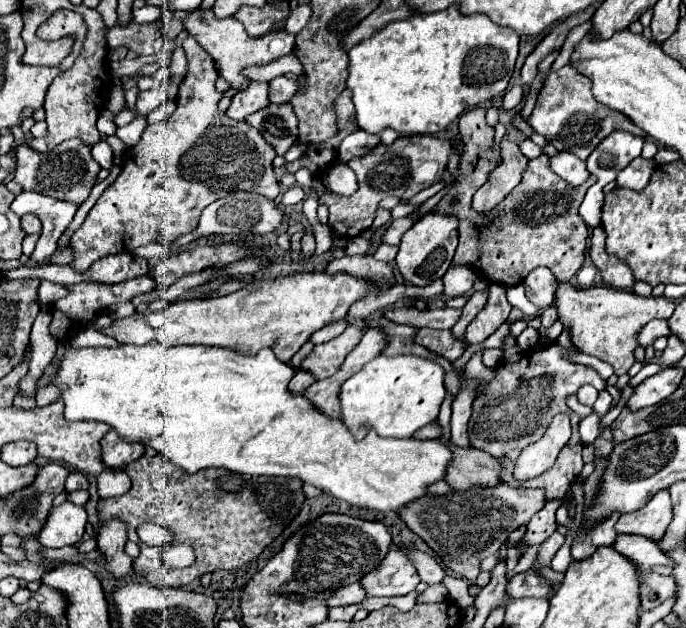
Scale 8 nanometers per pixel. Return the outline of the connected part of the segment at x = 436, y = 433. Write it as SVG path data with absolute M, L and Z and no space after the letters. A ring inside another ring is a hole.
M429 424L429 426L423 426L419 432L415 432L415 438L419 440L431 440L431 438L441 438L441 426L439 424Z

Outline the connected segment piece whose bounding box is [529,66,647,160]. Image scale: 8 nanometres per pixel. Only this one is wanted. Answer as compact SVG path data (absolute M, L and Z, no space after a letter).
M563 66L557 72L551 72L543 84L543 92L539 92L537 104L529 116L529 126L545 136L549 144L553 144L557 150L565 150L575 154L577 158L585 160L593 148L609 136L613 130L625 130L646 138L647 134L638 126L633 124L627 116L599 104L593 100L591 94L591 80L581 76L575 68Z

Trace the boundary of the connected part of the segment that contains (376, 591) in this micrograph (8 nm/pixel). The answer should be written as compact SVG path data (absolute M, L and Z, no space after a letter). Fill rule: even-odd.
M393 550L383 558L379 568L367 572L361 578L361 586L371 596L403 596L417 588L419 576L415 566L407 560L407 554L401 550Z

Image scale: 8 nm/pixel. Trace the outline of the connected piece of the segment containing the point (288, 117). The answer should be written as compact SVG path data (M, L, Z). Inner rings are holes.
M269 104L247 116L245 122L255 126L279 156L297 142L297 116L291 104Z

